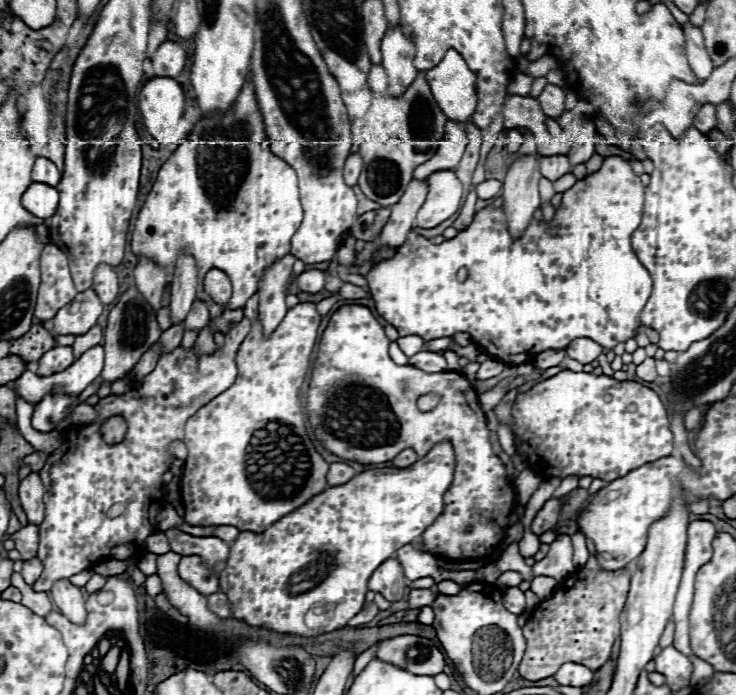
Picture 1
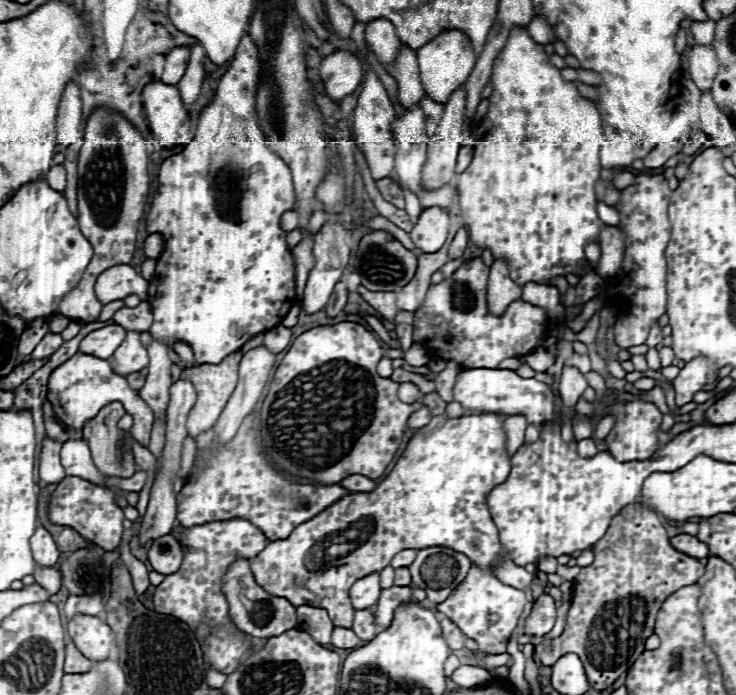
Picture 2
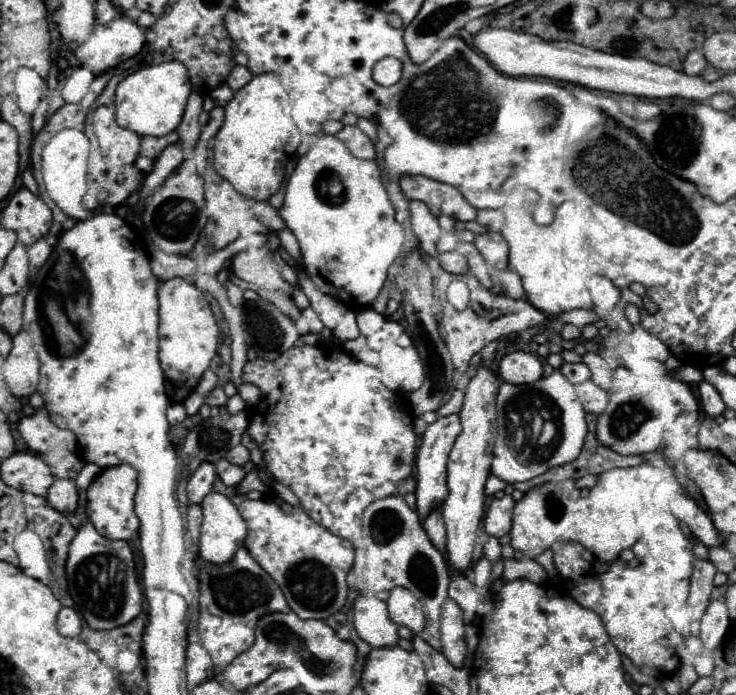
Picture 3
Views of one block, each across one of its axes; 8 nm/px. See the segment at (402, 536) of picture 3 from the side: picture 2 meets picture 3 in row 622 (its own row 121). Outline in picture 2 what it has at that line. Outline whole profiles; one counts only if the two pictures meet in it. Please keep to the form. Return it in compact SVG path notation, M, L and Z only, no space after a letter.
M424 98L420 102L420 108L424 110L424 116L426 116L426 132L428 134L434 134L436 128L438 128L438 124L440 124L440 118L442 118L444 104L434 102L432 98Z

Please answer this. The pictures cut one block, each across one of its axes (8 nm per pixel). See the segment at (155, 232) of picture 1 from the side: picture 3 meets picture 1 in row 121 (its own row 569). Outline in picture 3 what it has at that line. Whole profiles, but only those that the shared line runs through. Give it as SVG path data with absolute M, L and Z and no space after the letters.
M240 548L230 564L216 566L200 558L196 564L200 570L200 642L212 656L214 672L220 674L238 654L254 644L254 628L260 616L272 610L288 612L290 608L278 584L260 568L246 548Z

